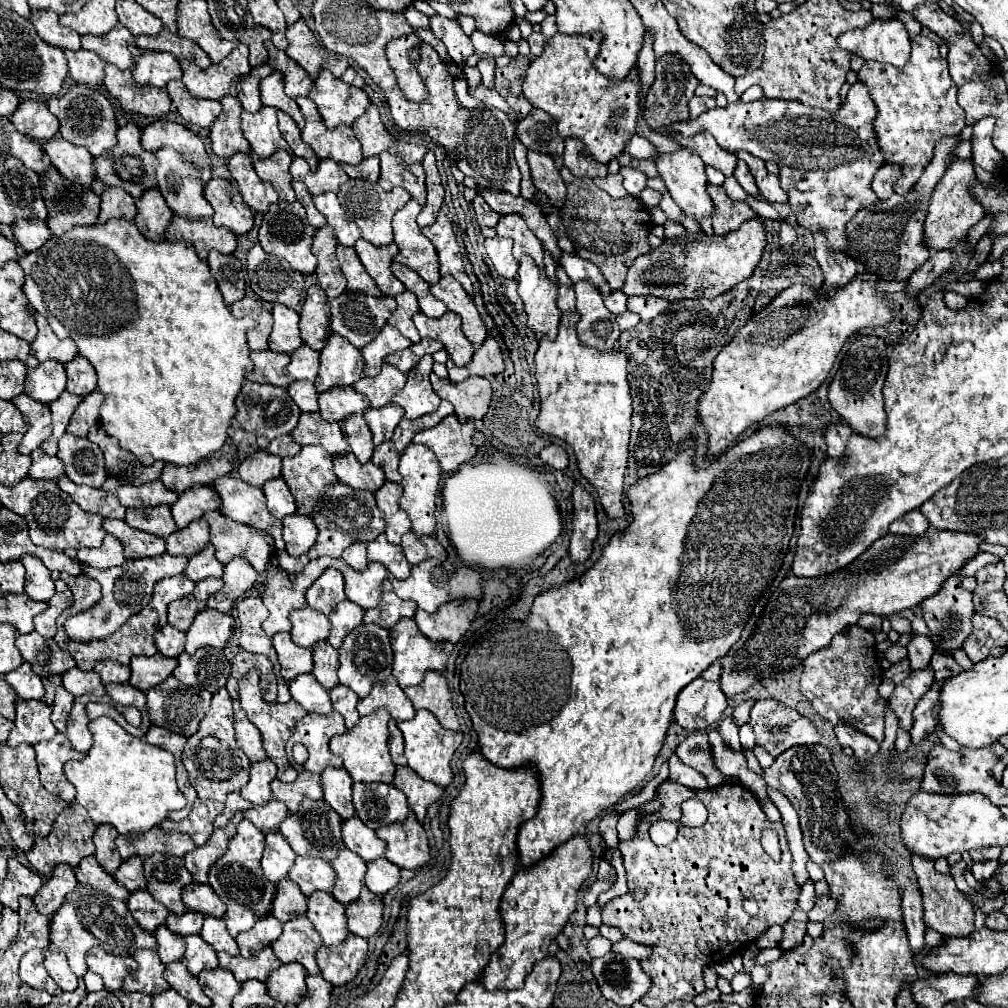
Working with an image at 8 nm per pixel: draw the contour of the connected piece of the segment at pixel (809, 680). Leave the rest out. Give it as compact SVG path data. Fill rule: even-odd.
M852 625L848 635L836 635L828 649L816 651L804 661L800 691L818 711L818 715L832 723L832 727L836 727L838 721L844 721L880 743L884 739L886 699L878 695L878 685L882 683L884 671L874 647L876 637L870 631Z

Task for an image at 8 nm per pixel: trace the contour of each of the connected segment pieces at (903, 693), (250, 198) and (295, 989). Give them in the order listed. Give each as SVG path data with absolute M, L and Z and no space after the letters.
M930 669L914 671L906 681L896 685L894 693L888 699L888 707L898 717L898 727L904 731L912 729L912 711L916 709L922 695L932 687L934 675L930 675Z
M248 153L232 155L228 161L228 169L230 169L232 179L238 183L244 203L250 209L254 209L256 213L264 215L270 209L270 205L274 205L278 201L276 191L272 187L268 187L268 183L260 181L260 177L256 175Z
M280 965L276 971L270 973L268 981L266 981L266 989L268 993L288 1005L300 1005L300 1001L304 999L306 993L306 969L304 965Z

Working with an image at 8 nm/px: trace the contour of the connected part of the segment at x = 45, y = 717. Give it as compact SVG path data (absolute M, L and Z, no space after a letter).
M16 701L16 727L10 731L8 745L18 747L20 743L36 745L56 735L56 727L50 721L50 705L44 701Z

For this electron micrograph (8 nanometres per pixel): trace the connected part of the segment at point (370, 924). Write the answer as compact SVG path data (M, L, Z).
M362 887L360 899L346 907L348 929L354 935L360 935L364 939L376 935L376 931L382 925L382 909L384 909L384 905L382 905L380 897L370 893L366 887Z

